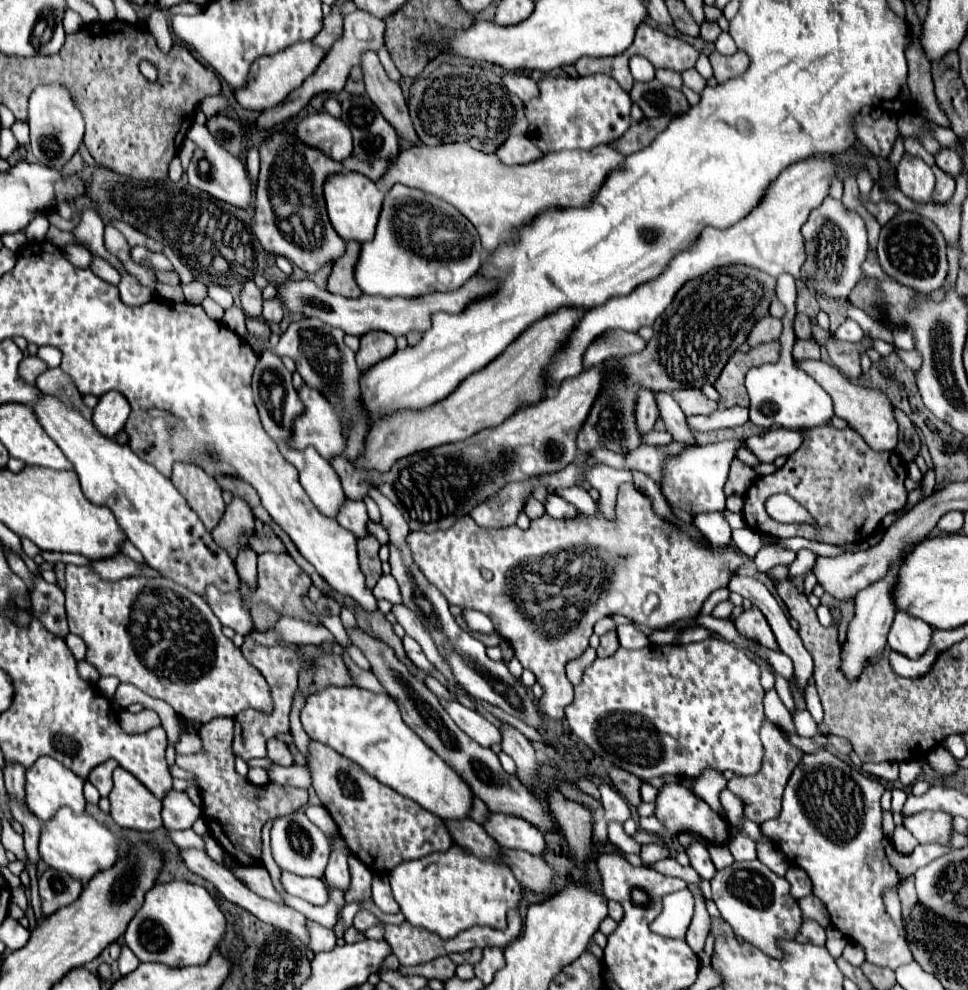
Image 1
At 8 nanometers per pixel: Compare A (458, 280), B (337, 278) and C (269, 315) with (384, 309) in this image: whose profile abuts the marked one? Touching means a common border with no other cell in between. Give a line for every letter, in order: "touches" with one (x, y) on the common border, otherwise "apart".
A: touches (420, 296)
B: touches (341, 295)
C: touches (280, 301)

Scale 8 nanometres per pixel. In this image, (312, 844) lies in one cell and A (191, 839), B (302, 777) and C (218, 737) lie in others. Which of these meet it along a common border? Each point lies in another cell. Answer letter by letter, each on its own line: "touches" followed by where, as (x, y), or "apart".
A: apart
B: apart
C: touches (288, 813)

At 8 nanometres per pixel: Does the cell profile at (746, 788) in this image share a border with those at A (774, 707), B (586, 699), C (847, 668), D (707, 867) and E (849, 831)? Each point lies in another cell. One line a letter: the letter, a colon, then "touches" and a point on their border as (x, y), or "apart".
A: touches (776, 724)
B: touches (763, 753)
C: apart
D: apart
E: touches (783, 793)

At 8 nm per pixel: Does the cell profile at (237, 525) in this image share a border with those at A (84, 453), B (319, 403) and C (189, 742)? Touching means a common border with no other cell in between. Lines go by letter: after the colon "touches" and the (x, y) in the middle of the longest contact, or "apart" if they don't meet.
A: touches (221, 547)
B: apart
C: apart

